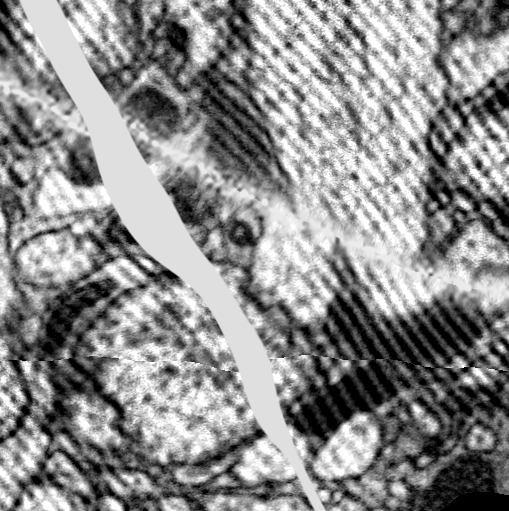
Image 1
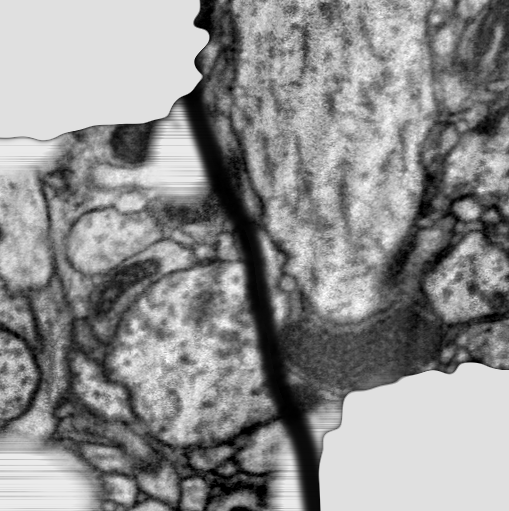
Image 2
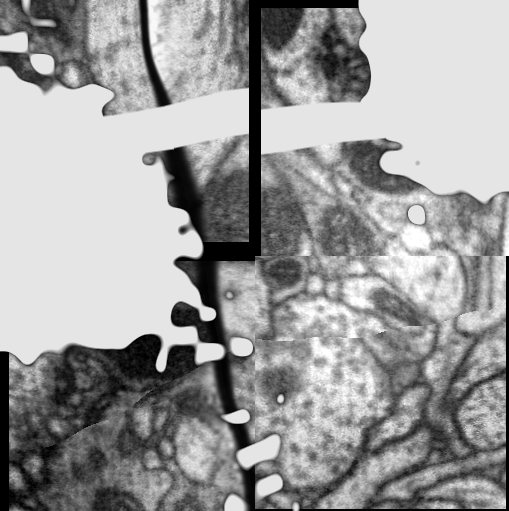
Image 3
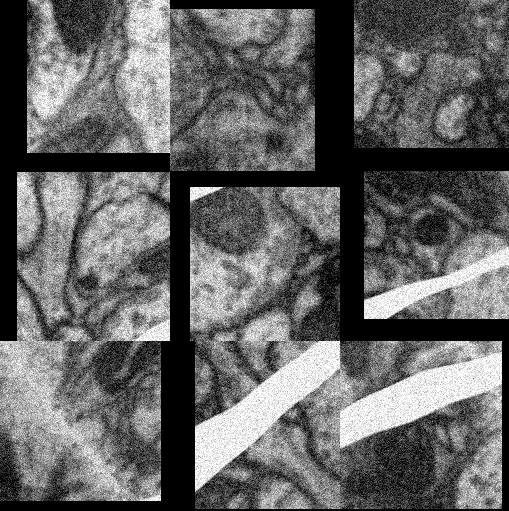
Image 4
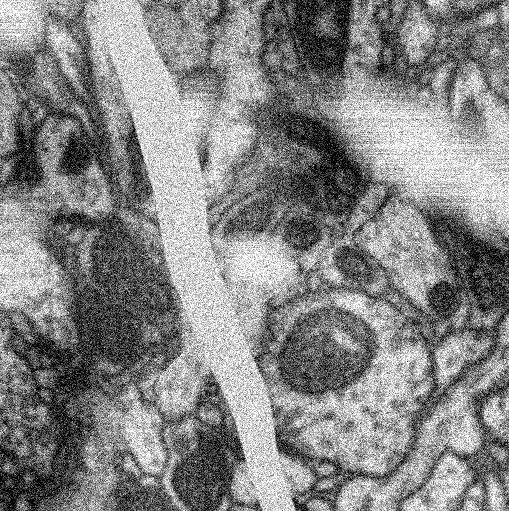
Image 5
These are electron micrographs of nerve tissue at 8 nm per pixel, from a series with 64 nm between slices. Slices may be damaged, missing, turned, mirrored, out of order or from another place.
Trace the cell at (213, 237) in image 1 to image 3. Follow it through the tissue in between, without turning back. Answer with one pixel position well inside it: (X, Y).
(315, 283)

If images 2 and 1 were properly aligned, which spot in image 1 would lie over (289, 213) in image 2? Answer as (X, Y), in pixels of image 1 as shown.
(317, 192)

